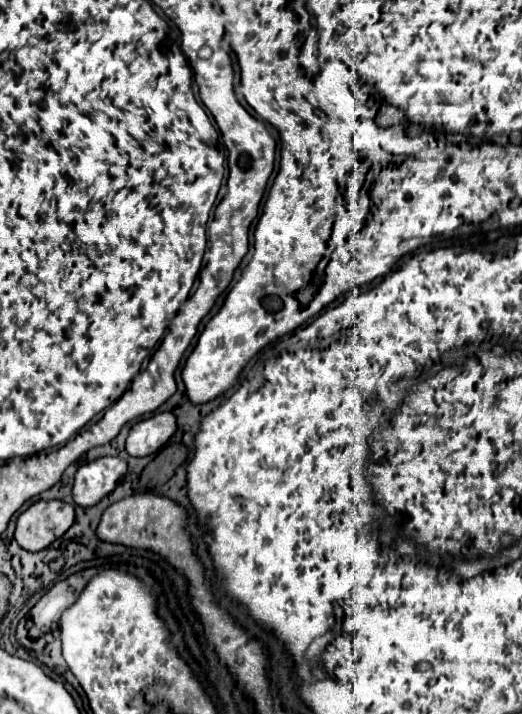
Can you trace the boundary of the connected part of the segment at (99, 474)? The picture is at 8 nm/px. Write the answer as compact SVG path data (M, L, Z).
M98 457L80 465L74 481L74 503L82 507L96 505L114 491L116 483L126 475L126 463L118 457Z

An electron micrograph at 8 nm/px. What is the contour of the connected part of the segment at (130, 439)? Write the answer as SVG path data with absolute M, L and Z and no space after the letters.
M156 413L150 419L136 423L126 437L126 451L132 457L146 457L160 451L176 431L176 417L172 413Z

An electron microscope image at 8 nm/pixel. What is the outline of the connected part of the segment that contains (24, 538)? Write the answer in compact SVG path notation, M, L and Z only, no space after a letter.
M36 501L16 523L16 541L26 551L42 551L74 523L74 507L64 501Z

